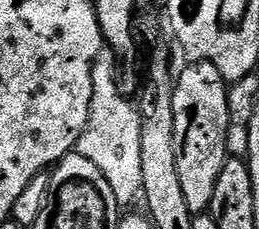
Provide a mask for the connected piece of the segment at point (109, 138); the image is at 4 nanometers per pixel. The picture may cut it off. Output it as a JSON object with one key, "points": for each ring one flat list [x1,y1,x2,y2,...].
{"points":[[105,49,98,53,92,62,92,96,90,97,90,113,86,121,86,129,82,137,78,137,75,154,86,157,98,169,102,169,102,177,110,184,114,192,114,201,121,208,128,209,132,202,139,200,144,193,142,185,142,125,144,120,140,108,120,92,120,83,116,80,115,51]]}

